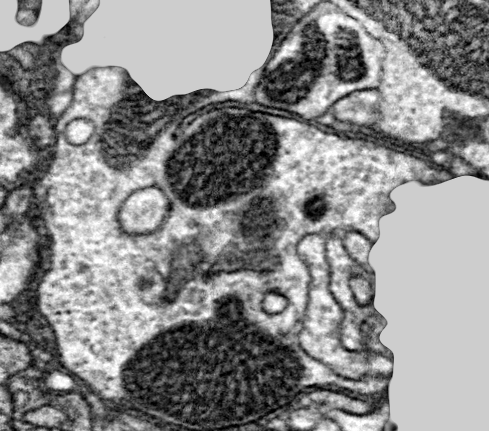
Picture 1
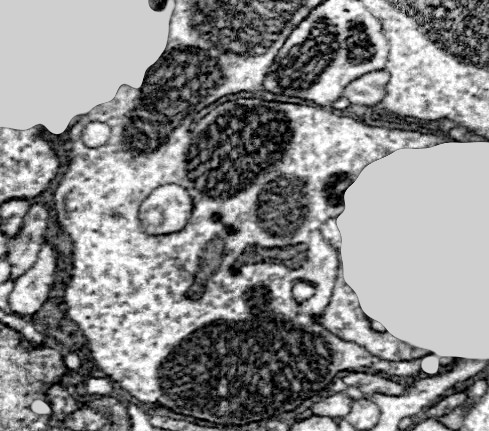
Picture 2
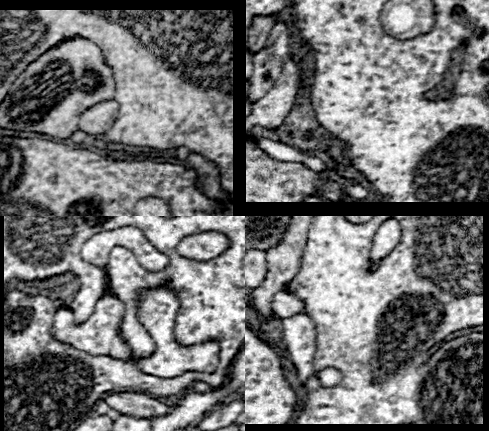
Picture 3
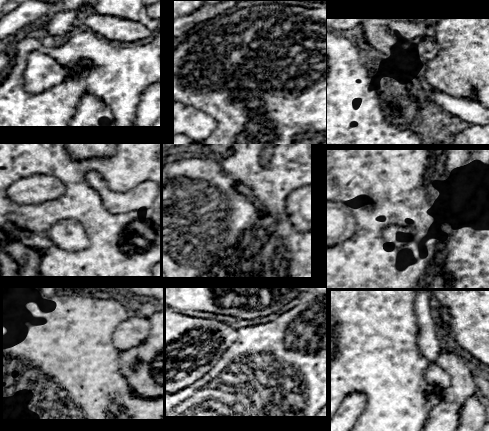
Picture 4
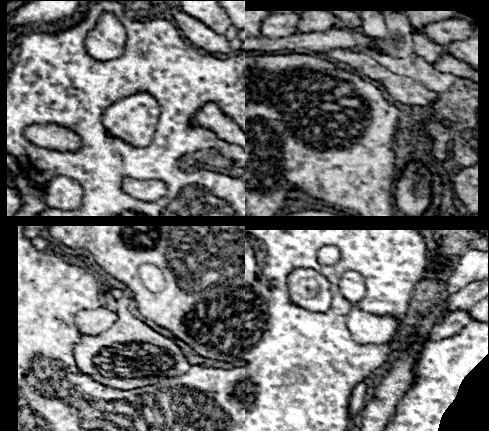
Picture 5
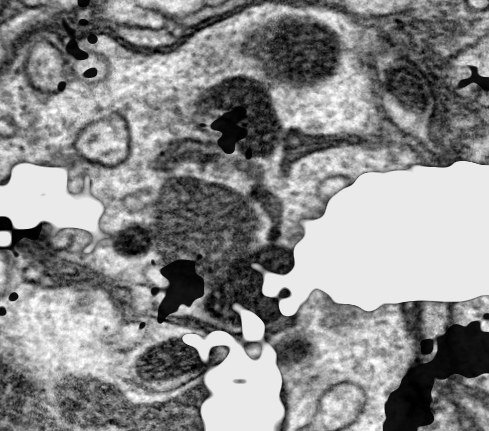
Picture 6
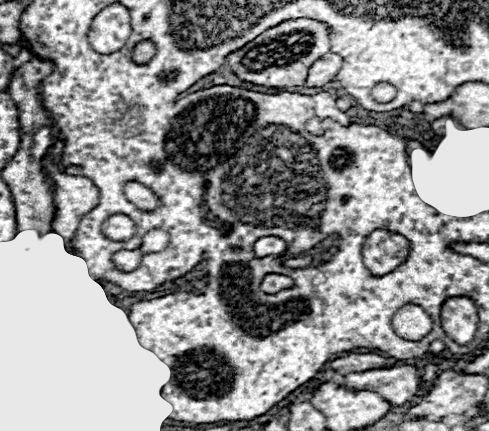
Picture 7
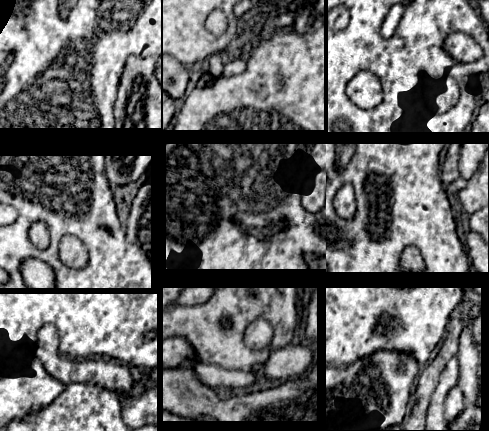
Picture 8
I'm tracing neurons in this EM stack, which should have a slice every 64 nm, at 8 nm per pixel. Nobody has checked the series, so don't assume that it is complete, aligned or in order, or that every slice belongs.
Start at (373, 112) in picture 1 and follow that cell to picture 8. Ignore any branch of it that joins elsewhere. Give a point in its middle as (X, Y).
(172, 75)

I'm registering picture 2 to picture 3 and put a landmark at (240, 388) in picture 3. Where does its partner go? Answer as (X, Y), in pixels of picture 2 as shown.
(474, 374)

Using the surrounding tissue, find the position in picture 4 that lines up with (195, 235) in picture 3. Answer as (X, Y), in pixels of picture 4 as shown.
(48, 200)

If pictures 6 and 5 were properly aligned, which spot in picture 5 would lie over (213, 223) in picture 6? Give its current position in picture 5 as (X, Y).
(220, 245)

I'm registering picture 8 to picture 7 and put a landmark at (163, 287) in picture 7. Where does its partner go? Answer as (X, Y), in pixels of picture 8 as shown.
(298, 309)

